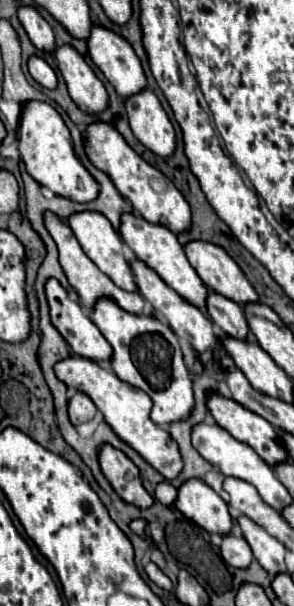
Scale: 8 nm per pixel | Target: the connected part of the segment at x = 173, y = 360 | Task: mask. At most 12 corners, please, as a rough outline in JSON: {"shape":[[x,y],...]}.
{"shape":[[102,298],[92,322],[114,374],[144,390],[156,424],[194,410],[172,328]]}

